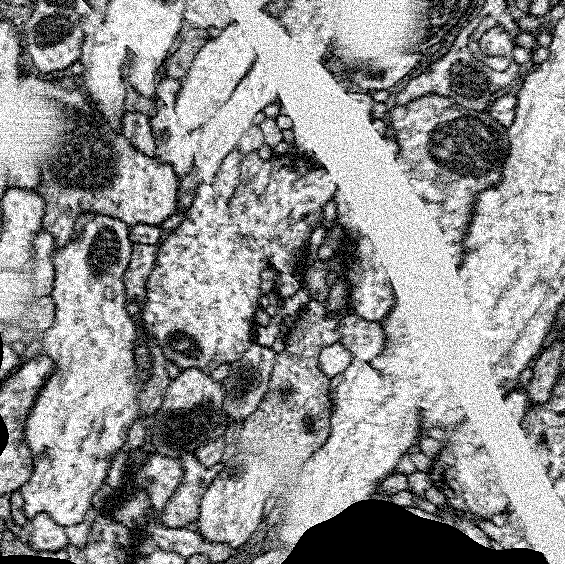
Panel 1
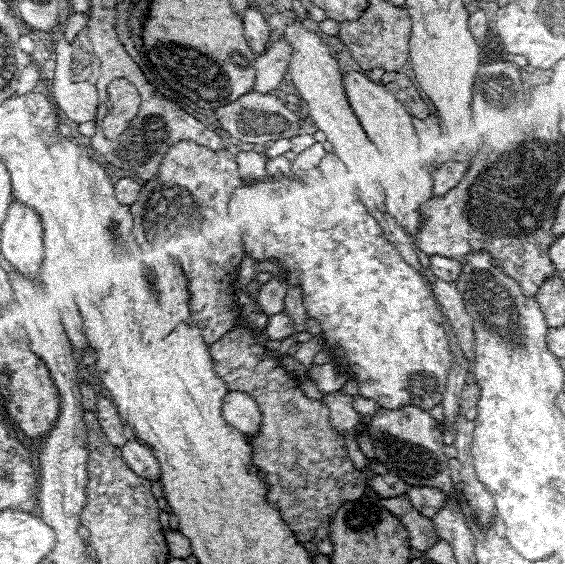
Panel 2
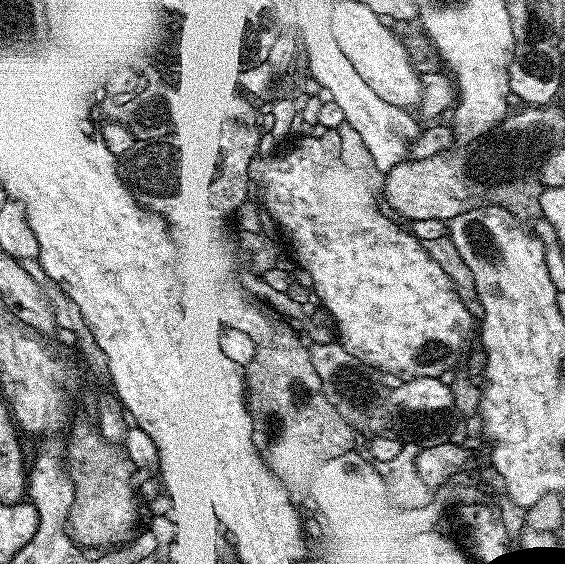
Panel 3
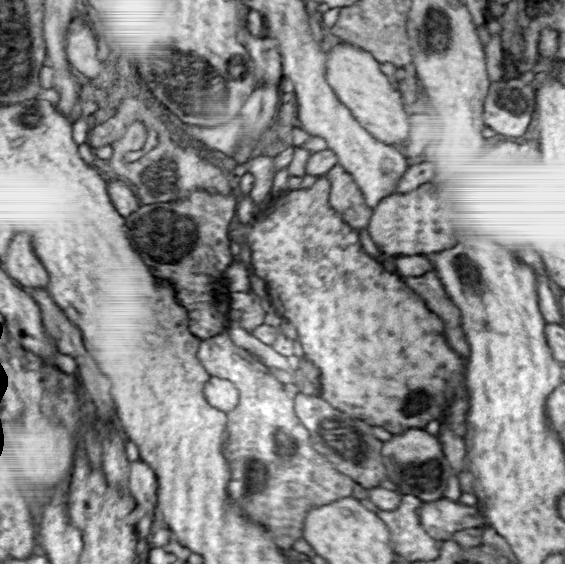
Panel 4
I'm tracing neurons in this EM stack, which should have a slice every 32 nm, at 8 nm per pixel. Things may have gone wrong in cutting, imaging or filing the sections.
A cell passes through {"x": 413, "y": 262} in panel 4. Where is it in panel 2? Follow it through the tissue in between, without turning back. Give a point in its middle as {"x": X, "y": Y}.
{"x": 443, "y": 268}

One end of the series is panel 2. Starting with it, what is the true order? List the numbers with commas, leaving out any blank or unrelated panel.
2, 1, 3, 4

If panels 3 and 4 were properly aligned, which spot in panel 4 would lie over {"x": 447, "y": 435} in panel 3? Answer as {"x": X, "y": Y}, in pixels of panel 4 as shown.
{"x": 442, "y": 489}

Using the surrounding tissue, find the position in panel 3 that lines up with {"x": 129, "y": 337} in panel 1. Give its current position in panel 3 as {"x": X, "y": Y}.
{"x": 490, "y": 341}

